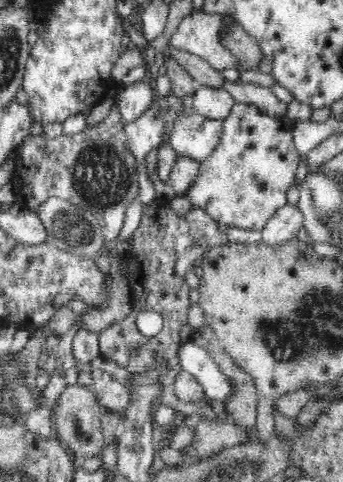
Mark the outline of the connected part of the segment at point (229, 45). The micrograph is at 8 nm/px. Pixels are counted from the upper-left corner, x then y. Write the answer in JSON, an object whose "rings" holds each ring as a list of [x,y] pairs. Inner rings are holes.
{"rings":[[[232,20],[229,25],[223,22],[218,31],[218,38],[220,44],[244,68],[248,70],[258,69],[258,64],[262,62],[263,56],[261,50],[237,21]]]}

